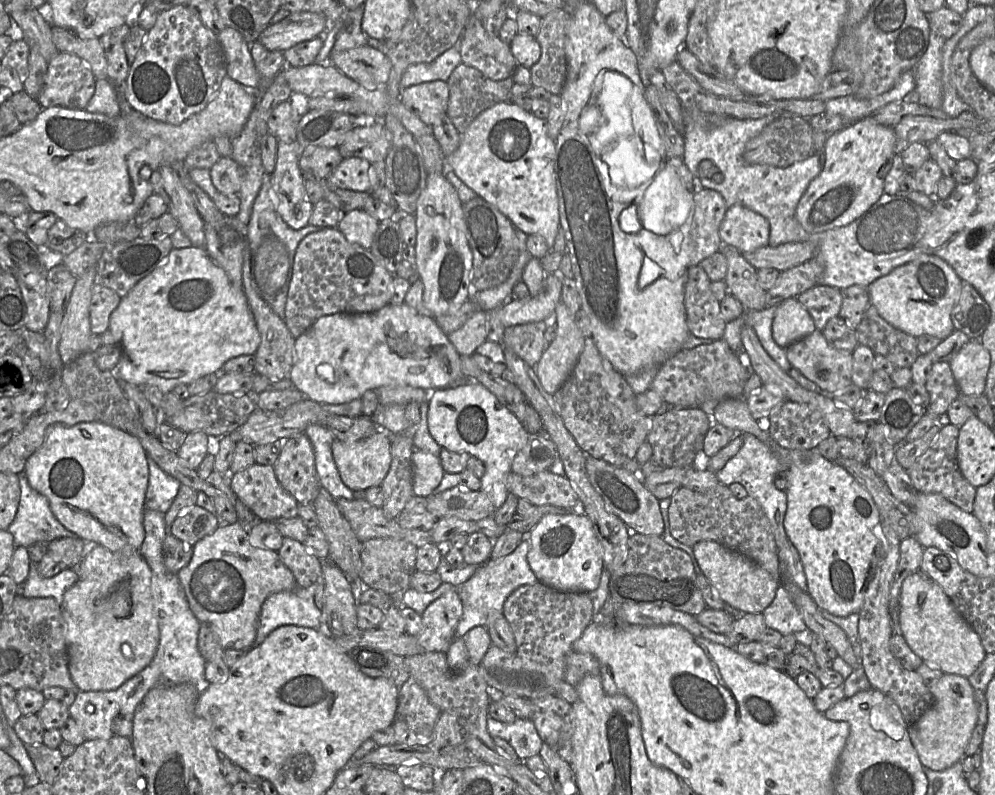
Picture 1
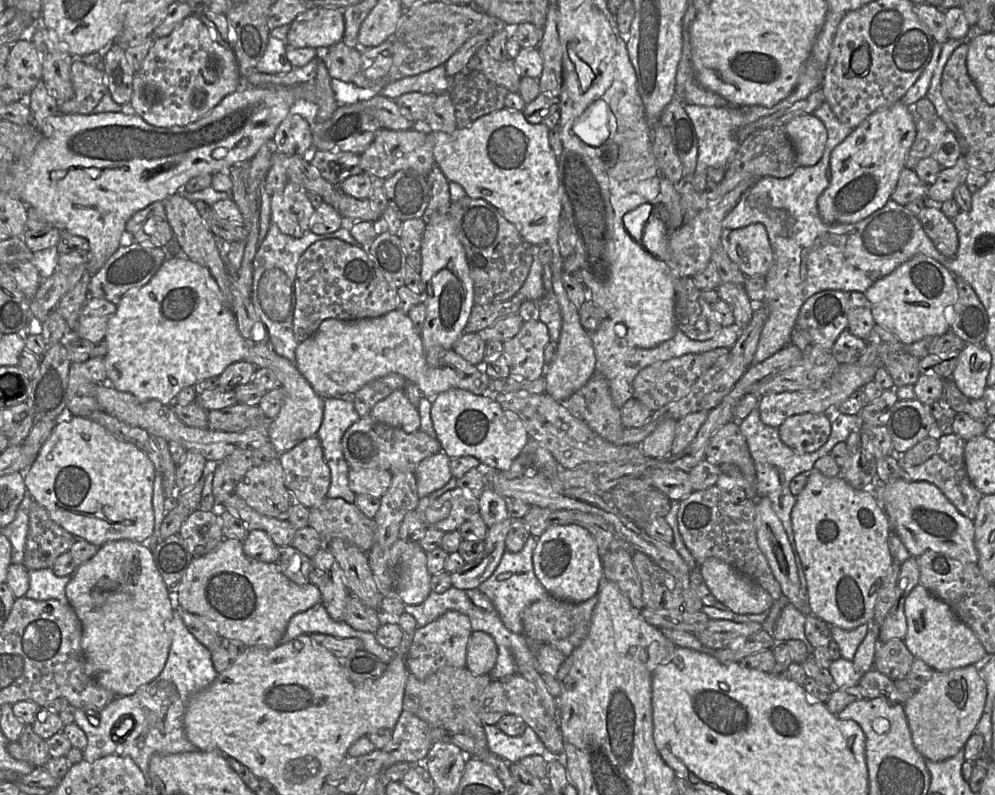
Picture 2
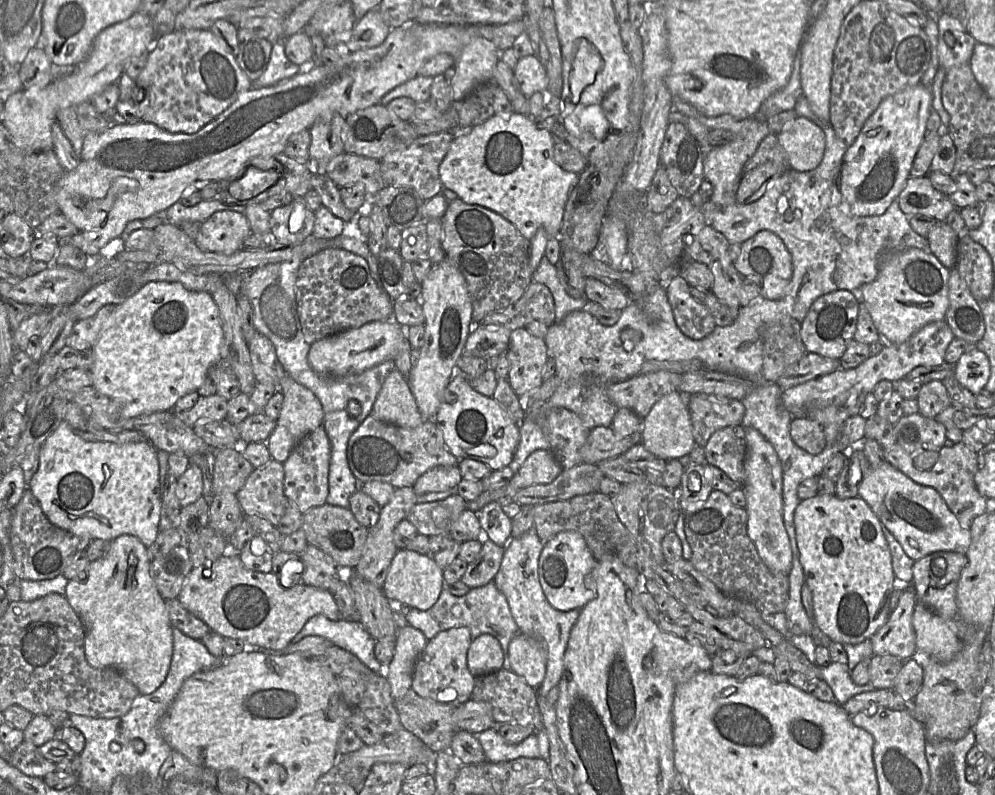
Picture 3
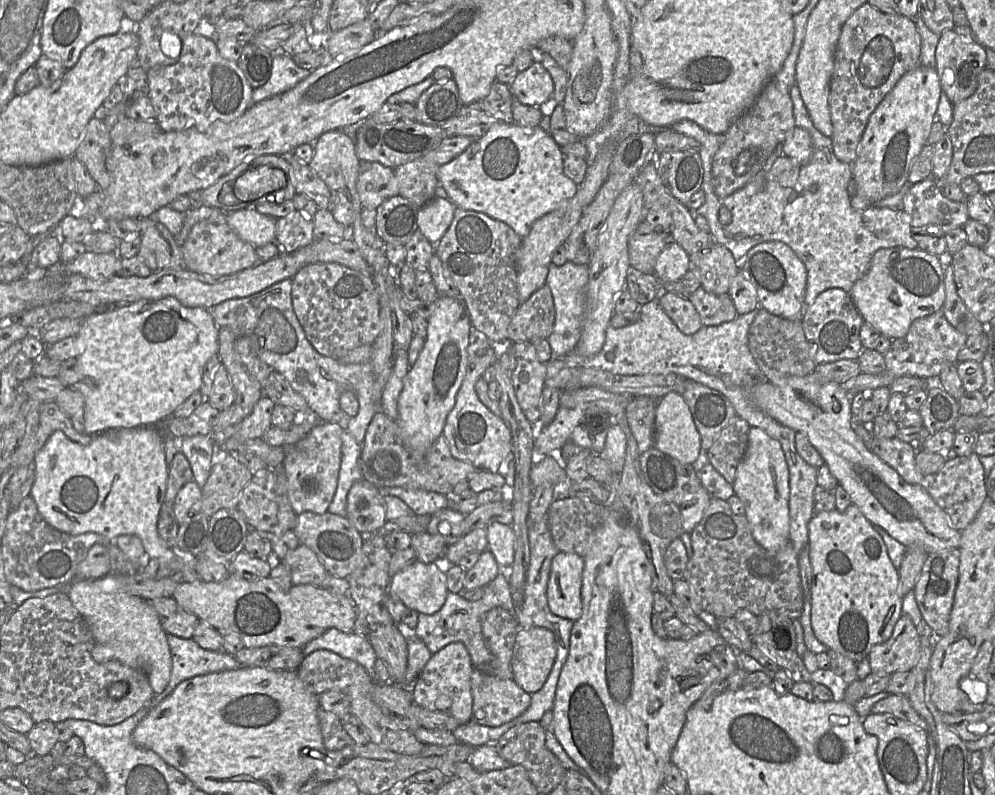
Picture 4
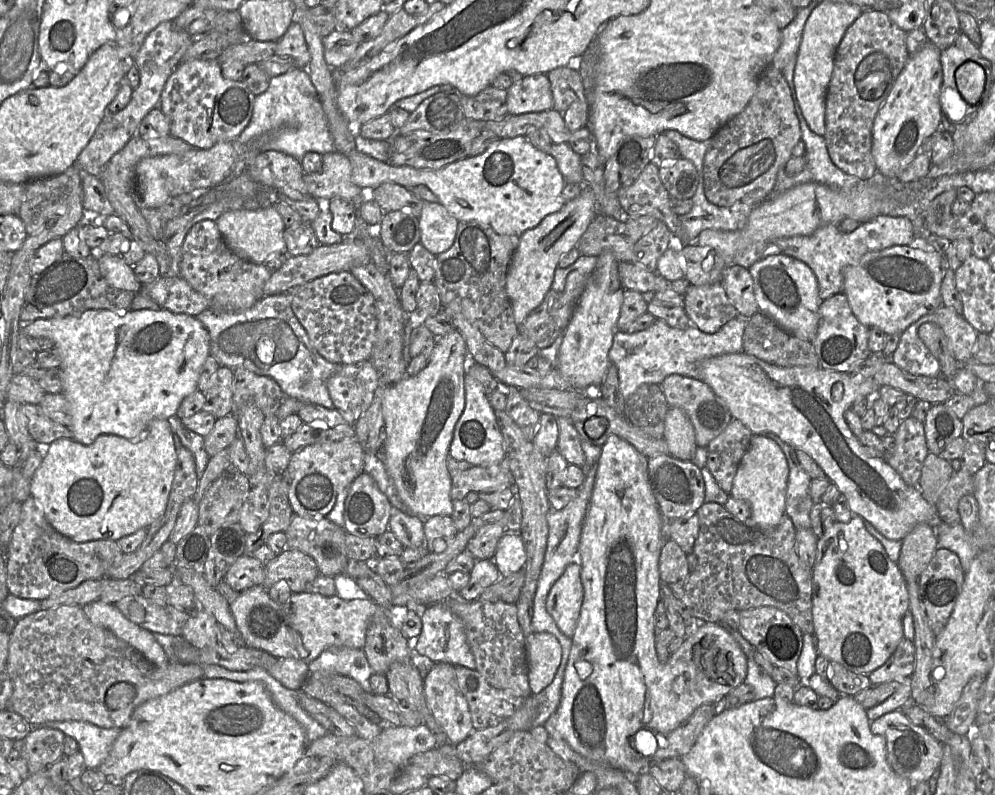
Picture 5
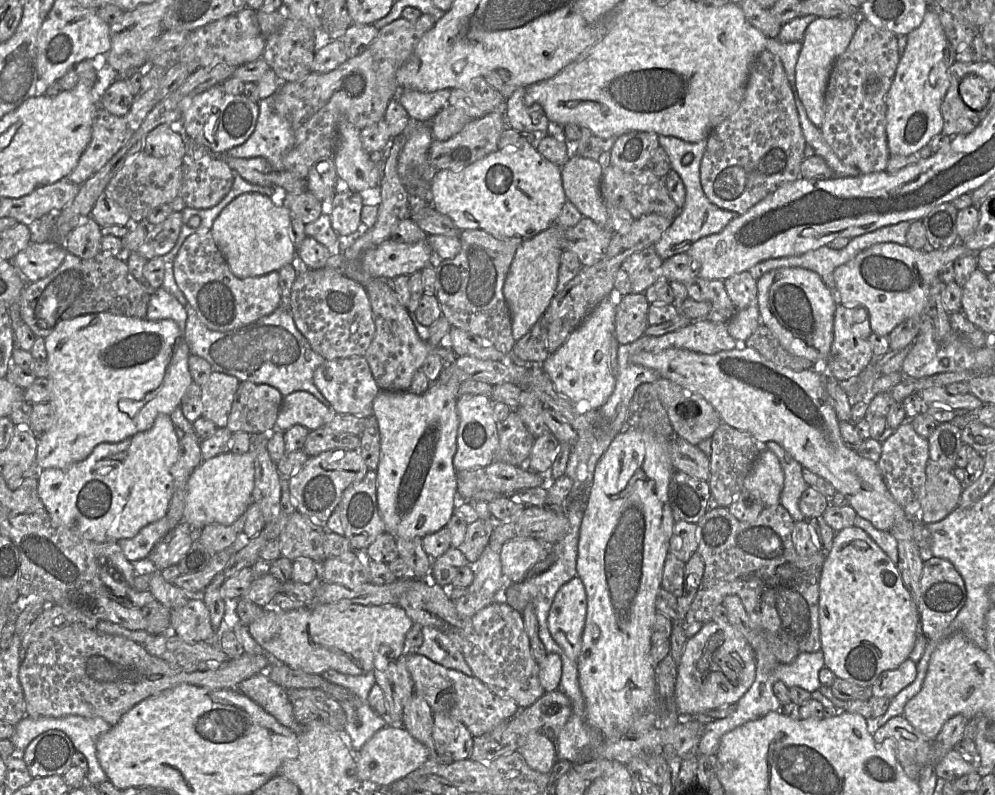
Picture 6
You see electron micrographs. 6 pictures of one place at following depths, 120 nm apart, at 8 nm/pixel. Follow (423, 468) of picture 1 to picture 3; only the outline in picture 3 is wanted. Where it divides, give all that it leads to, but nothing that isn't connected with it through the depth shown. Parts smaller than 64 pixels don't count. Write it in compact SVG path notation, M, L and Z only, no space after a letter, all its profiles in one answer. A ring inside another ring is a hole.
M437 466L422 474L413 489L417 496L430 492L443 492L456 488L462 478L458 466Z

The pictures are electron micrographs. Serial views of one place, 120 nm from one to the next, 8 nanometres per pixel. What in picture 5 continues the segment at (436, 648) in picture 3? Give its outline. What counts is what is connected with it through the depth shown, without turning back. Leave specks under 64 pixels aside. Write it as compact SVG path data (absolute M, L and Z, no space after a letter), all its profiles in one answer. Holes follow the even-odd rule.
M445 662L431 664L423 677L423 689L427 706L442 729L447 742L456 746L467 739L474 728L467 700L456 681L455 666Z

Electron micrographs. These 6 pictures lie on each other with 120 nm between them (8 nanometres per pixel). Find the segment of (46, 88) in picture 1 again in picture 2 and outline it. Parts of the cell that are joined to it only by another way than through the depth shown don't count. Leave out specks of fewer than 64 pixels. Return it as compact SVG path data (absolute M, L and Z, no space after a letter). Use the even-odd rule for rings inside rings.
M74 59L71 64L73 97L58 105L60 113L93 114L94 108L108 92L104 70Z

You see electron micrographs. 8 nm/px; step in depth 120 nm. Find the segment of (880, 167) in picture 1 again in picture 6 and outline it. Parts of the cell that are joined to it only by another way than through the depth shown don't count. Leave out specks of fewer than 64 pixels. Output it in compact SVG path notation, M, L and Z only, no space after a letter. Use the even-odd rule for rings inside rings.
M931 6L920 26L907 34L906 48L886 95L886 136L890 155L908 156L942 132L941 104L950 86L949 67L956 61L956 51L949 43L939 14Z

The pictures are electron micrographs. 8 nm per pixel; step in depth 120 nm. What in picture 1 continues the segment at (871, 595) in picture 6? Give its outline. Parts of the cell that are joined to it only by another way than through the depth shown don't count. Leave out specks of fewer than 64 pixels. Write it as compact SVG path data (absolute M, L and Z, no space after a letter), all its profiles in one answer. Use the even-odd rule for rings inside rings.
M744 398L723 399L712 407L717 423L720 423L740 434L752 434L765 443L788 472L787 509L784 527L788 538L797 549L804 573L808 593L821 610L836 616L848 616L859 613L864 594L874 577L874 548L880 540L881 516L879 510L866 488L841 466L822 457L817 447L811 450L792 450L782 447L770 435L768 430L761 429L758 420L751 415Z

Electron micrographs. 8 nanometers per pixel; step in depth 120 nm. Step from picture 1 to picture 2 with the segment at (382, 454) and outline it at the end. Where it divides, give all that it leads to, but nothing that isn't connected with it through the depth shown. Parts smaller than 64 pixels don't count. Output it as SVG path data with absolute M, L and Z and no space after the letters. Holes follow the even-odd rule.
M350 468L348 479L349 488L356 495L367 494L381 499L391 484L392 474L378 468Z

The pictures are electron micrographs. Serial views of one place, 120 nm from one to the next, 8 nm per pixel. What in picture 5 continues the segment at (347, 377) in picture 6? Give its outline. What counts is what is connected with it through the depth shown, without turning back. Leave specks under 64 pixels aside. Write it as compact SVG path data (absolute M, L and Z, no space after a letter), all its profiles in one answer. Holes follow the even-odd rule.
M368 360L342 365L327 381L327 388L334 407L339 410L349 424L355 423L368 409L379 386L378 375Z

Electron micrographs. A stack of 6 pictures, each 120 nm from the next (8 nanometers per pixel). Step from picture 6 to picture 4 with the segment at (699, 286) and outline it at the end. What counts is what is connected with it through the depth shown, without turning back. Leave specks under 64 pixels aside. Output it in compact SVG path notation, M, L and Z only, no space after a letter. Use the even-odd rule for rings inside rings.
M701 286L691 293L689 300L696 308L703 326L717 326L738 316L729 293L712 294Z

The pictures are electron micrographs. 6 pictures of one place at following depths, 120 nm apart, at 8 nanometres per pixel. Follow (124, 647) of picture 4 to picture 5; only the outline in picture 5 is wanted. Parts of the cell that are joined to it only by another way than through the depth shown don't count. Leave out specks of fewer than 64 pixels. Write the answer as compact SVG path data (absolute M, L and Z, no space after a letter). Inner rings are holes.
M95 601L86 604L82 609L93 624L112 631L153 665L166 666L170 662L154 634L127 619L114 604Z

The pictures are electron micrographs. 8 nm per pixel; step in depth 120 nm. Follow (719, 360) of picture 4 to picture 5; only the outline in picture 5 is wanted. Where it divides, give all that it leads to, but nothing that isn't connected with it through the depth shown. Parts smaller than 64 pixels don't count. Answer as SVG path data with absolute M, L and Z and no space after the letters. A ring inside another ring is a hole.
M737 316L718 332L707 334L693 324L686 329L677 329L663 320L656 319L652 326L643 331L615 331L608 358L618 369L621 394L627 401L641 385L659 385L666 377L674 374L698 379L698 364L701 361L743 351L746 323L747 319ZM774 433L765 434L782 449L789 467L785 511L796 529L811 528L810 512L814 502L810 495L812 478L801 466L796 449Z

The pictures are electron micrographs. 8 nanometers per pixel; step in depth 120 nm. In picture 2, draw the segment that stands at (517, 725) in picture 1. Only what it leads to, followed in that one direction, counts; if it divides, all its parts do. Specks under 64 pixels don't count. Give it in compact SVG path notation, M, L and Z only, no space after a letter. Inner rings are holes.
M484 725L488 749L508 764L531 755L547 755L547 750L535 731L527 725L523 734L508 736L497 725Z

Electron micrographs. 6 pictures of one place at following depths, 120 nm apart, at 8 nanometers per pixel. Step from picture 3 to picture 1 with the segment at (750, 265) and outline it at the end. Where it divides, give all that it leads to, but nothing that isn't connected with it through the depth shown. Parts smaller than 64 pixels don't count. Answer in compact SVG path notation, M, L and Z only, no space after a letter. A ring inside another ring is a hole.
M741 205L727 208L719 234L724 244L740 253L752 252L769 245L770 225L761 214Z

